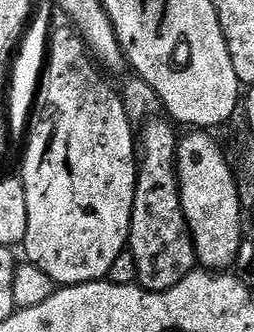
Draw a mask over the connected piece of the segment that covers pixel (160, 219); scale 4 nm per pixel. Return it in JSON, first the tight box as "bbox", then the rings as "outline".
{"bbox":[127,120,198,293],"outline":[[[161,120],[144,122],[142,129],[145,130],[139,133],[137,186],[127,246],[137,267],[136,284],[152,293],[166,293],[171,287],[183,283],[183,279],[198,268],[197,252],[189,234],[177,175],[179,133],[176,133],[172,120]]]}

